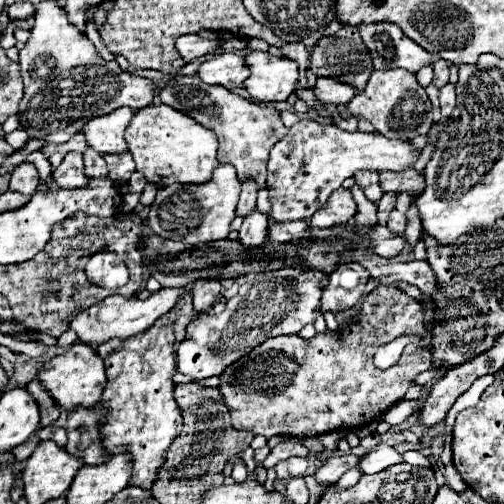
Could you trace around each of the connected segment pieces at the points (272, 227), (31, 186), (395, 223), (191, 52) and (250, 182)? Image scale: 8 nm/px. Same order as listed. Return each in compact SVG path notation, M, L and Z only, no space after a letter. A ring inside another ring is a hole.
M295 220L295 222L269 222L269 238L271 242L289 242L305 238L309 230L307 220Z
M29 162L25 164L19 164L13 174L11 174L11 184L9 184L9 190L13 192L21 192L21 194L33 194L39 186L39 174L37 174L37 168Z
M393 210L391 216L389 216L389 222L387 222L387 228L389 228L393 234L403 236L403 234L405 234L405 228L407 228L407 218L405 218L405 214Z
M185 34L185 36L179 36L175 42L175 48L185 62L205 56L205 54L213 52L217 46L219 46L217 40L205 40L199 34Z
M247 178L241 184L241 196L237 204L237 214L247 216L251 210L255 210L255 198L257 198L257 182L253 178Z

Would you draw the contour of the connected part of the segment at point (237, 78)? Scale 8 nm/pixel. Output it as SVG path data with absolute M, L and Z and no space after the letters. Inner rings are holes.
M235 52L217 54L211 60L203 62L197 76L205 84L221 84L223 88L237 88L243 86L243 82L249 78L251 68L245 64L245 58Z

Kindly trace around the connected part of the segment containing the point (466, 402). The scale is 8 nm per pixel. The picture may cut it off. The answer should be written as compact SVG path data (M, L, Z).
M487 374L479 377L471 387L456 400L446 417L446 433L452 433L457 414L465 408L476 406L484 390L491 385L494 380L495 374Z

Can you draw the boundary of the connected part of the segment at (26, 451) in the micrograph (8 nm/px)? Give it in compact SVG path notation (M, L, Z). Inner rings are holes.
M33 434L27 442L23 442L23 444L19 444L19 446L15 446L11 452L13 452L13 456L15 456L15 460L17 462L23 462L23 460L27 460L29 456L31 456L31 452L37 448L37 444L39 444L41 440Z

